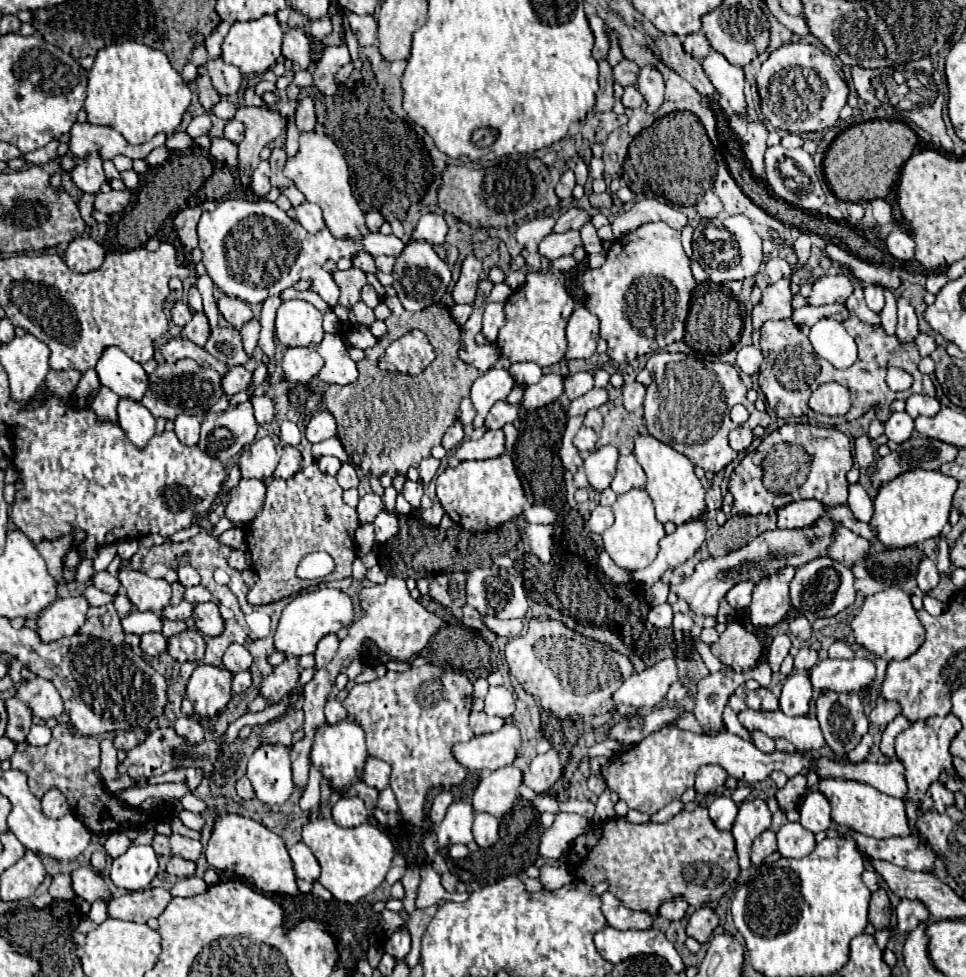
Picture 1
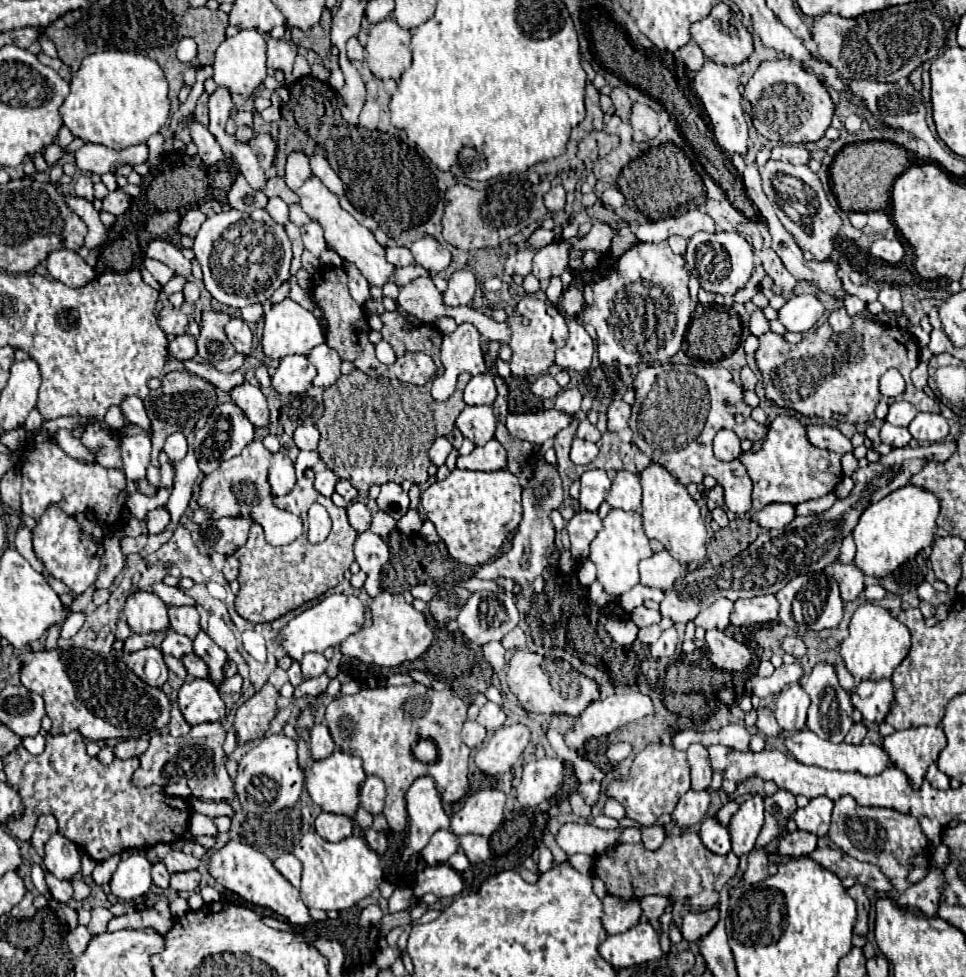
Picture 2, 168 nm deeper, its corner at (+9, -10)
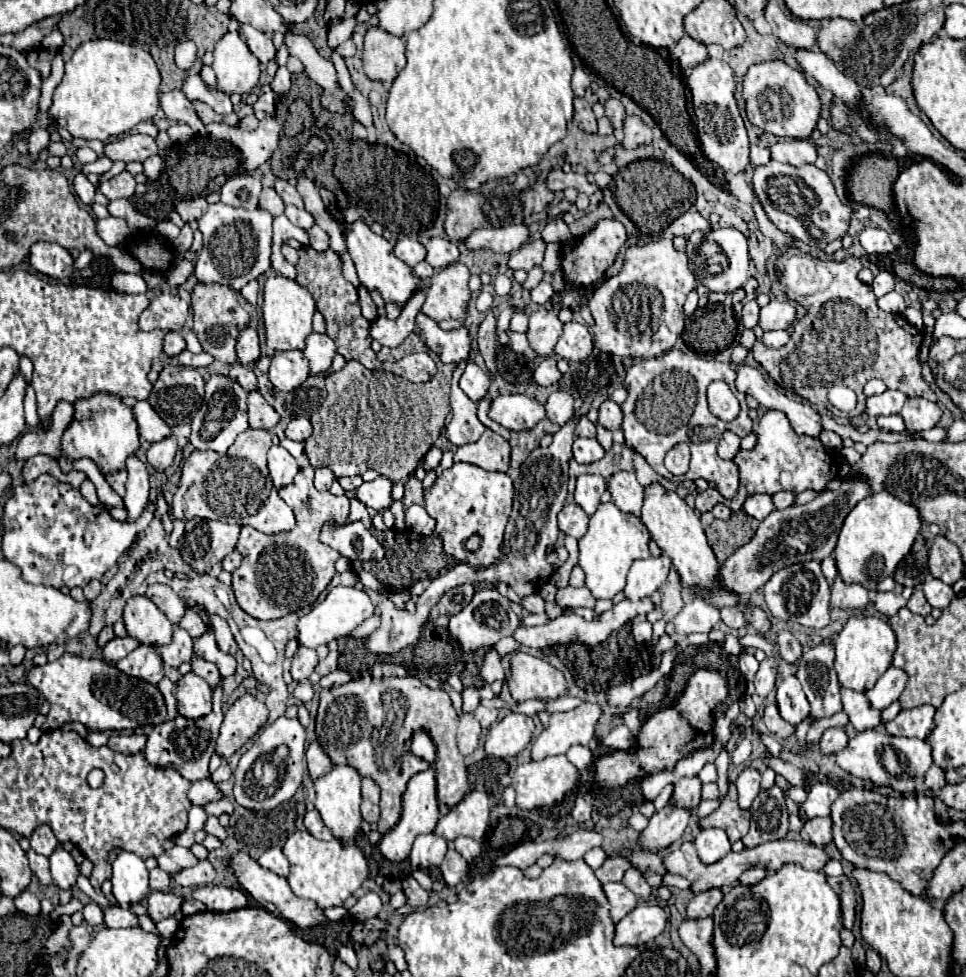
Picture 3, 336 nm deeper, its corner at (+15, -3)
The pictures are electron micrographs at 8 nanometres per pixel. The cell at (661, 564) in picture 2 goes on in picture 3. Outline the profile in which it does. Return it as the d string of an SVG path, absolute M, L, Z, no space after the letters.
M651 555L649 559L633 561L625 587L627 599L635 601L641 597L651 597L665 583L669 569L671 569L671 559L667 555L659 557Z

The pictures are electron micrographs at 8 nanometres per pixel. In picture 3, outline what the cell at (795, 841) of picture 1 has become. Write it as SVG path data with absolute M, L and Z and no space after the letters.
M831 817L809 819L801 827L801 837L803 837L803 841L809 841L809 843L825 847L831 841Z

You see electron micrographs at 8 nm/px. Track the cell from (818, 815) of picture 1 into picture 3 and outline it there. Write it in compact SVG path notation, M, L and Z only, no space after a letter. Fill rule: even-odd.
M776 774L775 784L784 790L788 813L799 815L799 811L803 811L807 819L827 817L831 803L839 797L839 791L837 791L835 787L831 787L831 785L827 785L827 783L817 783L817 785L813 785L813 787L809 789L809 795L807 795L805 803L797 805L792 799L789 799L788 789L790 786L782 775ZM791 807L793 807L793 811L791 811Z

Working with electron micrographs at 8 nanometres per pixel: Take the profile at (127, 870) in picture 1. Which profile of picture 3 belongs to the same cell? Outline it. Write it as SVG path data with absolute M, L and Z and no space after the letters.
M123 851L113 863L113 895L121 907L141 903L149 895L149 873L141 857Z

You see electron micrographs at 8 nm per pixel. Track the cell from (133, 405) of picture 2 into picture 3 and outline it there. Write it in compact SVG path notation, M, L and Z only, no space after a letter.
M139 401L133 407L133 415L135 415L137 425L139 425L139 435L143 439L147 439L149 443L161 441L161 439L165 439L171 433L167 423L151 409L151 405L147 401Z

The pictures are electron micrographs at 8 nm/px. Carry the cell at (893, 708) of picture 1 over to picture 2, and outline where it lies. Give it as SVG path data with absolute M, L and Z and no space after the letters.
M853 724L853 728L845 736L845 742L847 744L861 744L861 740L865 738L865 734L867 734L867 728L863 724Z

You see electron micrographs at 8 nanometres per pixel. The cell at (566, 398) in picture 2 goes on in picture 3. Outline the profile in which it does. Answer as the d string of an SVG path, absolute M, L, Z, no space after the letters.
M563 389L553 391L545 403L545 409L549 421L557 425L565 425L573 417L573 397Z

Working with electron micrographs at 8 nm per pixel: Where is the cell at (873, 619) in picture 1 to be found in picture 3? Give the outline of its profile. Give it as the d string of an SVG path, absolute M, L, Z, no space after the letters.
M877 615L849 617L843 631L835 637L833 647L835 647L835 655L837 655L835 669L837 669L841 687L849 687L855 691L867 691L877 683L877 679L891 665L893 653L897 647L897 637L895 637L895 631L891 629L891 625Z

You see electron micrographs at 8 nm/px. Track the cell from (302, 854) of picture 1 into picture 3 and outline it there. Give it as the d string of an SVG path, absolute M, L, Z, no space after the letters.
M271 847L271 849L267 849L257 861L259 861L261 867L265 867L265 869L269 869L269 871L273 871L273 873L277 873L277 875L281 875L281 877L289 877L289 861L285 859L281 847Z

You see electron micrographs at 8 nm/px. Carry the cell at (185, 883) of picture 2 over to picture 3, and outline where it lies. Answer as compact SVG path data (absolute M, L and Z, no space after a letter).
M199 861L197 865L179 871L173 879L175 879L175 883L179 883L185 889L195 889L195 887L211 885L213 879L215 879L213 877L213 865L209 861Z

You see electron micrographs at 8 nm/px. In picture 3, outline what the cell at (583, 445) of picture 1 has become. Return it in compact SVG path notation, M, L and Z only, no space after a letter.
M575 437L573 441L573 459L577 463L593 463L601 459L605 449L599 445L597 439L585 439L585 437Z

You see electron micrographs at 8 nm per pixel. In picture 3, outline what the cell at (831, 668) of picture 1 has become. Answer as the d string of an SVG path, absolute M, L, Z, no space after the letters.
M891 665L883 673L883 677L875 683L875 687L865 691L865 697L873 709L887 709L893 701L899 699L901 691L905 689L905 683L907 683L907 675Z

